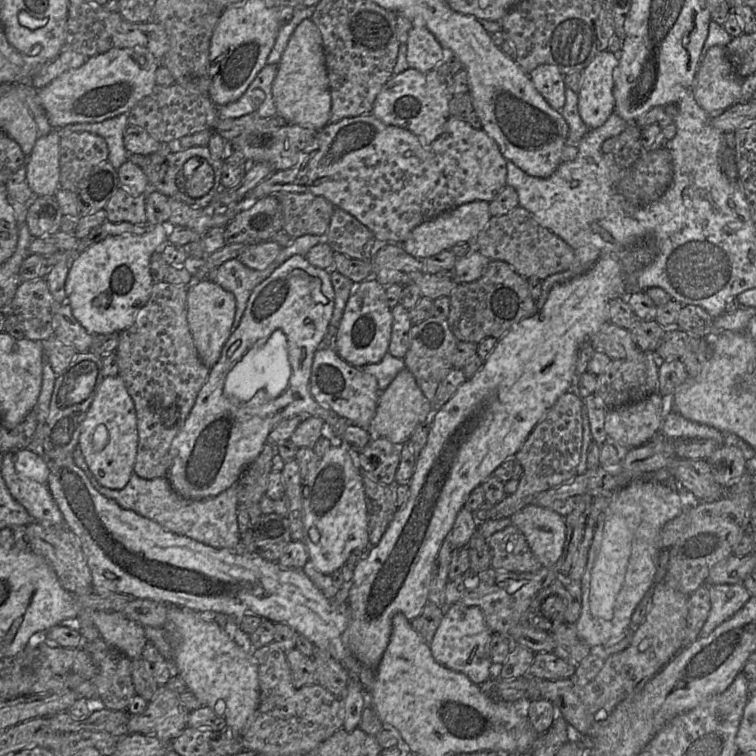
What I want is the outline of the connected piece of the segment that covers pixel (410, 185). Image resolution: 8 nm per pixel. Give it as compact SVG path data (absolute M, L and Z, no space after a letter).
M362 114L356 117L343 118L338 122L329 122L325 127L319 130L313 143L307 147L301 155L299 162L293 167L280 171L273 171L267 178L257 184L253 189L246 193L244 201L257 201L260 198L271 194L280 194L283 192L304 193L309 192L314 195L323 196L335 207L350 213L357 218L363 225L373 232L379 240L389 243L402 244L409 233L418 225L428 221L439 214L458 207L462 204L473 201L487 201L490 203L507 185L506 168L507 160L502 155L499 146L483 129L474 129L465 120L450 116L447 120L444 132L431 144L423 142L417 135L411 131L398 126L387 125L376 118L373 114Z

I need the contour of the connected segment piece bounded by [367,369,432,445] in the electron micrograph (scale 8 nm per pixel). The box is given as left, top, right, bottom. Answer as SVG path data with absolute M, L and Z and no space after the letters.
M403 369L381 392L375 415L367 430L370 439L383 437L394 444L403 445L409 441L415 428L431 419L431 416L431 402L423 394L413 374L409 370Z

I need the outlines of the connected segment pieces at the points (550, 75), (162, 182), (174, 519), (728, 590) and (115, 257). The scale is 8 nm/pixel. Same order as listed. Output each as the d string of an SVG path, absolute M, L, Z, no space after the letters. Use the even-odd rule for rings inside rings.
M543 64L528 74L537 91L556 111L561 113L565 104L564 75L556 66Z
M161 143L161 147L155 153L145 155L146 166L141 169L148 178L149 188L156 190L169 199L176 199L197 208L205 208L213 197L219 192L221 174L224 159L214 158L208 146L194 146L177 152L167 153L167 143ZM193 157L201 157L207 161L214 172L212 188L199 198L191 198L181 191L176 184L177 174L185 162Z
M80 447L74 449L73 462L86 475L91 485L106 498L114 500L121 508L132 510L150 519L164 529L186 536L214 548L241 549L237 516L237 482L219 495L201 500L185 499L171 487L166 477L144 479L132 474L126 486L120 490L106 488L98 483L89 470Z
M717 584L709 588L711 609L699 637L709 635L717 626L731 618L751 595L743 584Z
M167 220L142 235L109 236L89 246L73 261L65 281L66 299L62 303L70 305L72 315L89 334L120 333L134 323L154 284L150 258L154 252L163 253L168 236Z

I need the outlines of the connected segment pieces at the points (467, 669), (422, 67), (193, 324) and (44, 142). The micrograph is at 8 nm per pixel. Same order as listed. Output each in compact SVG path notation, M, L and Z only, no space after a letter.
M456 602L444 609L444 615L429 646L439 664L465 674L473 683L480 685L491 677L491 636L492 632L480 608Z
M413 26L407 41L410 68L427 73L435 70L447 55L440 42L425 26Z
M208 279L194 280L187 287L187 321L202 363L211 369L219 360L224 344L232 333L236 310L235 296Z
M57 130L37 138L26 158L26 178L35 196L52 196L59 189L59 142Z

